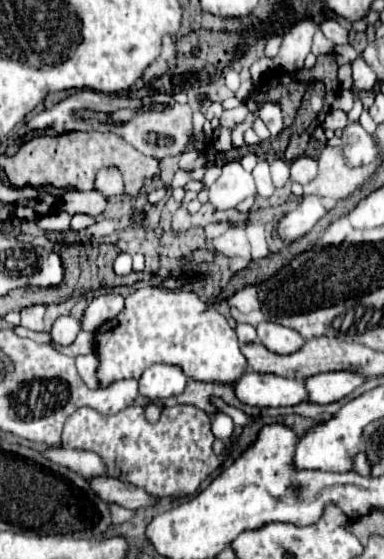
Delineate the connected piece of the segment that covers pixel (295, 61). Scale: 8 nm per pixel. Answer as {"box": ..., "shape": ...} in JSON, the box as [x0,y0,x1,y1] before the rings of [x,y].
{"box":[273,18,317,72],"shape":[[[303,18],[297,24],[293,24],[285,34],[279,54],[273,58],[275,66],[285,72],[295,72],[303,68],[303,60],[311,52],[311,40],[315,32],[317,24],[311,22],[311,18]]]}

